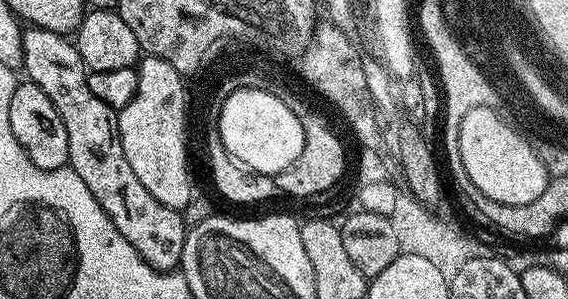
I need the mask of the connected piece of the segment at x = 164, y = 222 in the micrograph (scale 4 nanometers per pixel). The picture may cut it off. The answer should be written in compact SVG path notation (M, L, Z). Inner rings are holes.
M37 28L27 29L23 33L23 67L25 77L40 88L44 88L44 92L48 92L48 100L56 104L56 112L60 112L60 120L64 120L64 128L68 128L69 168L76 172L76 176L80 176L80 180L84 180L84 184L88 184L88 192L96 196L100 208L104 208L112 224L116 224L120 236L124 236L124 240L128 240L128 244L136 248L139 256L152 269L161 272L177 271L184 252L187 223L182 223L183 215L179 211L168 208L160 200L156 200L156 197L140 184L136 173L132 172L131 165L125 159L124 148L121 147L116 110L89 90L86 83L88 71L77 45L69 37L56 32Z

